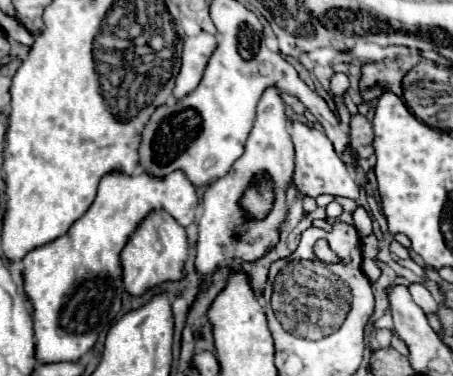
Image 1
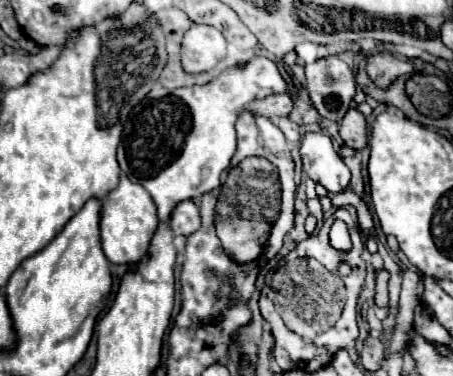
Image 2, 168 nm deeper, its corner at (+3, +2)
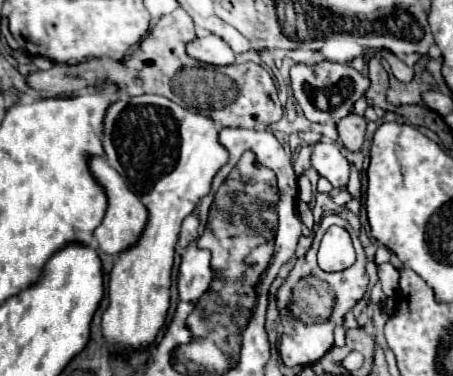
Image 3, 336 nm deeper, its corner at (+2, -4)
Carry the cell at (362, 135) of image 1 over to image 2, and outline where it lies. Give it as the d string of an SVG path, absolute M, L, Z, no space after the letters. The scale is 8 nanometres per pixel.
M351 108L345 118L341 120L341 130L339 130L345 146L353 148L353 150L363 150L367 146L367 124L365 124L365 116Z

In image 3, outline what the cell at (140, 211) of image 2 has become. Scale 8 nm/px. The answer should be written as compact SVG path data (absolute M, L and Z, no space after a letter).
M88 156L88 168L90 168L94 180L102 186L102 190L108 198L108 208L106 208L104 220L94 230L94 238L96 238L98 248L102 252L118 254L118 252L130 248L140 238L140 234L144 230L144 224L146 224L146 218L148 218L148 212L146 212L144 204L130 192L130 188L122 180L122 176L112 166L108 166L108 162L102 156Z

